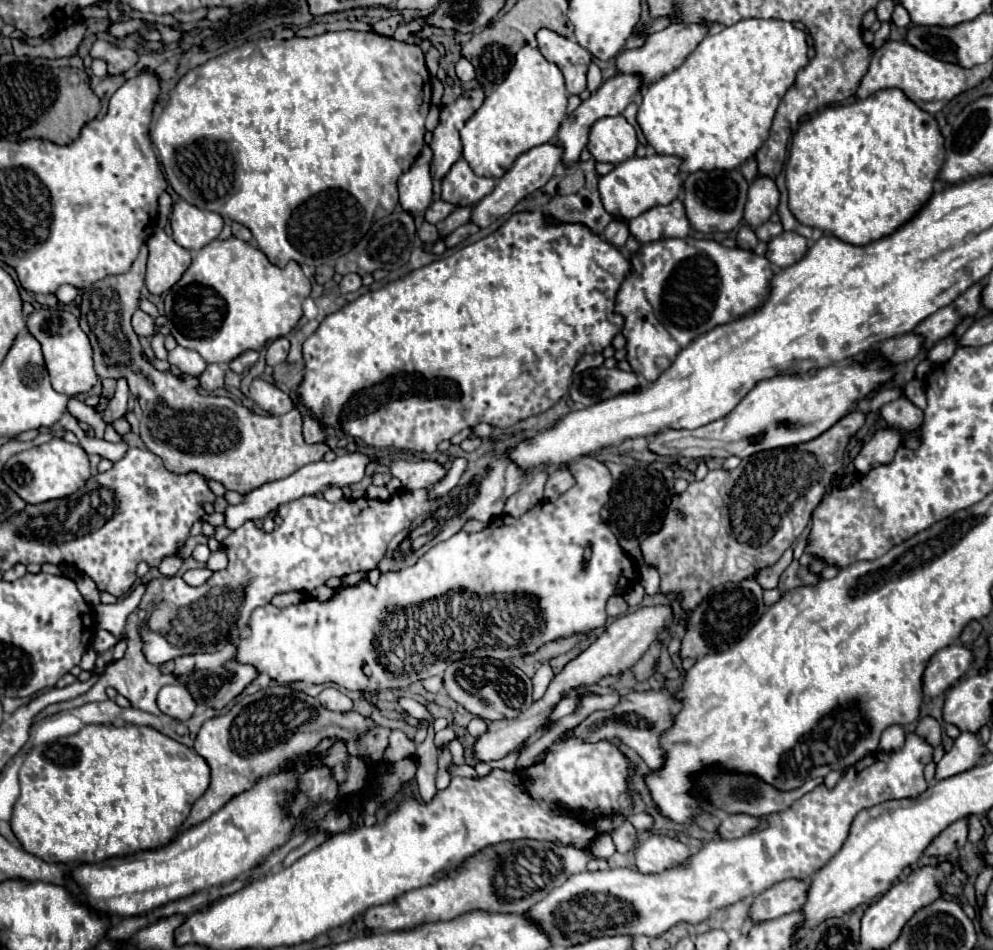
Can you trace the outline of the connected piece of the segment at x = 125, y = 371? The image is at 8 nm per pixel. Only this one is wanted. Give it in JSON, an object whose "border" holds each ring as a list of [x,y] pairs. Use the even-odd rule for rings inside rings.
{"border":[[[143,245],[127,273],[93,283],[83,291],[79,305],[79,323],[93,347],[95,373],[101,379],[125,377],[129,391],[139,399],[143,411],[139,429],[145,447],[159,455],[169,471],[197,471],[241,495],[253,491],[253,487],[261,487],[261,483],[269,483],[269,479],[285,479],[297,467],[321,461],[329,447],[325,443],[305,443],[299,411],[293,409],[281,417],[261,417],[229,397],[199,395],[197,377],[193,375],[159,371],[147,361],[139,337],[131,327],[133,311],[137,311],[141,289],[145,287],[145,265],[147,247]]]}

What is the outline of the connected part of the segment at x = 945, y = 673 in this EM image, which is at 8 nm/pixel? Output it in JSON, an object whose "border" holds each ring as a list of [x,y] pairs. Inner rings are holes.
{"border":[[[961,643],[949,645],[941,651],[937,651],[923,673],[923,695],[925,697],[937,697],[941,695],[947,687],[951,687],[961,675],[967,673],[971,665],[971,651],[963,647]]]}

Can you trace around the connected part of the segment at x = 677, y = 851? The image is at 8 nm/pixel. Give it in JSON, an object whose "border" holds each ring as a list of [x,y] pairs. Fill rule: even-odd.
{"border":[[[651,835],[635,849],[637,869],[641,873],[661,873],[669,867],[679,867],[691,855],[689,847],[667,835]]]}

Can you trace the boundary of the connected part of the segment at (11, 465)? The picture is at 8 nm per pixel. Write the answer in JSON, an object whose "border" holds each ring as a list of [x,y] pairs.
{"border":[[[53,437],[51,441],[31,447],[27,451],[15,453],[3,465],[1,471],[3,481],[25,501],[25,503],[43,503],[51,499],[61,499],[73,495],[79,487],[87,483],[89,473],[89,457],[77,443],[67,443],[61,437]]]}

